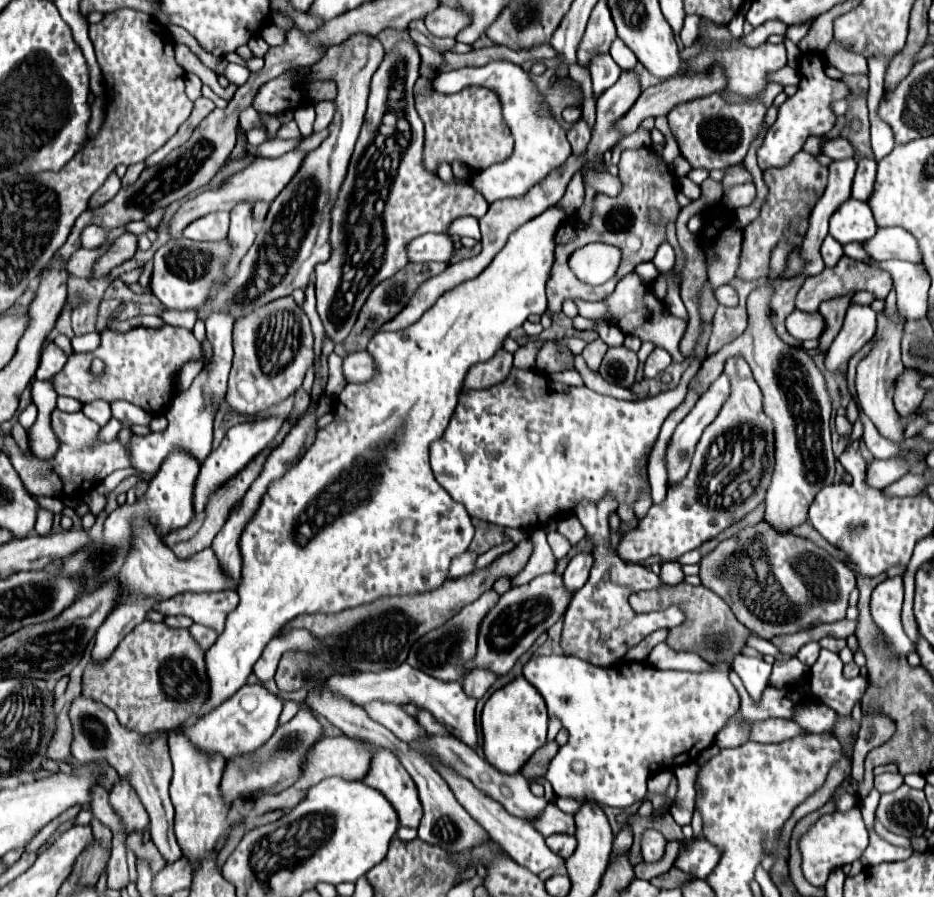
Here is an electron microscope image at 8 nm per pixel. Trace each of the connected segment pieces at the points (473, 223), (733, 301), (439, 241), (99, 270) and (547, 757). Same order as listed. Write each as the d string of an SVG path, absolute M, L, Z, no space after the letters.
M471 216L455 220L455 222L451 224L451 228L449 228L449 234L451 234L451 236L453 236L453 234L469 236L469 238L475 238L477 242L481 240L481 234L479 234L479 222L477 222L475 218L471 218Z
M719 286L713 290L713 296L723 306L737 306L737 292L731 286Z
M423 234L407 246L411 262L447 262L453 256L453 240L447 234Z
M125 232L111 248L109 252L97 260L95 264L95 272L93 276L103 276L103 274L109 274L111 268L123 264L125 260L133 258L133 254L137 252L137 236L131 234L131 232Z
M547 742L543 748L539 748L531 760L523 766L523 776L525 778L541 778L545 774L545 770L549 768L549 762L553 760L553 754L557 754L559 744L557 742Z

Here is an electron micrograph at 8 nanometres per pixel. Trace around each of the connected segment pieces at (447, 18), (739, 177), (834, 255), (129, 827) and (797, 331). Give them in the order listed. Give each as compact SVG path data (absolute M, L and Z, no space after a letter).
M441 6L435 12L425 16L425 24L429 32L439 38L443 36L455 38L457 32L461 32L469 22L471 22L471 16L465 10L451 8L451 6Z
M731 166L725 172L727 172L725 178L723 178L723 188L725 190L729 190L729 186L737 186L737 184L745 184L745 182L753 180L753 176L747 170L743 170L741 166Z
M827 236L823 246L821 246L821 258L825 262L825 266L835 266L839 262L839 258L843 256L843 246L833 238L833 236Z
M119 778L119 782L113 786L109 794L109 804L121 816L125 834L143 832L149 826L149 816L145 814L145 808L141 806L137 792L133 790L133 786L125 782L125 778Z
M795 310L785 324L789 334L795 336L797 340L817 340L821 336L821 330L825 330L825 322L821 322L819 312L809 314L809 312Z

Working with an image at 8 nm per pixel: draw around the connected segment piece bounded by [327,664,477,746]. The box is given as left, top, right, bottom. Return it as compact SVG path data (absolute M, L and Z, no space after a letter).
M401 664L393 670L381 670L377 674L357 674L357 676L331 676L327 678L327 688L339 692L363 706L371 700L383 700L393 704L415 704L417 708L429 710L437 722L441 722L453 736L473 746L477 742L477 726L475 726L475 698L469 698L461 686L461 682L443 682L437 680L409 664Z

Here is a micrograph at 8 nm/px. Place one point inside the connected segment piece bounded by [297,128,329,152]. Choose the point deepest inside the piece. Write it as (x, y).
(312, 142)

